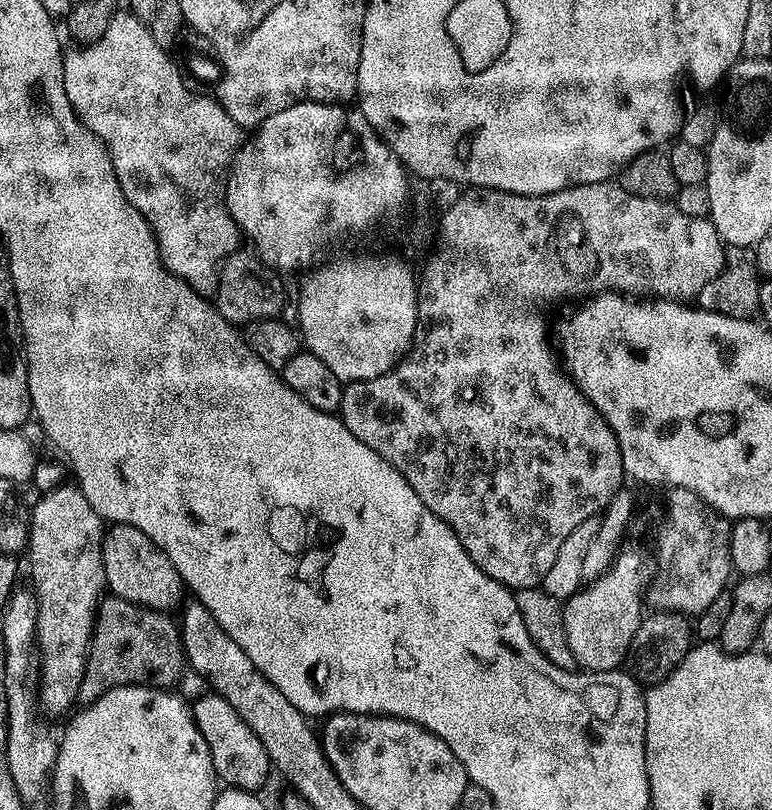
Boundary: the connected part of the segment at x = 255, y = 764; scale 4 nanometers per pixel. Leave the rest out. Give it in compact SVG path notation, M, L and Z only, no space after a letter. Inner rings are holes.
M215 694L207 695L198 697L196 701L193 699L190 707L194 722L212 755L212 765L217 777L227 787L259 793L259 788L267 782L268 772L271 773L273 767L262 742L258 742L258 734L254 734L254 730L250 730L250 726L246 726L246 722L238 718L238 710L234 710L234 706L226 702L226 698Z

